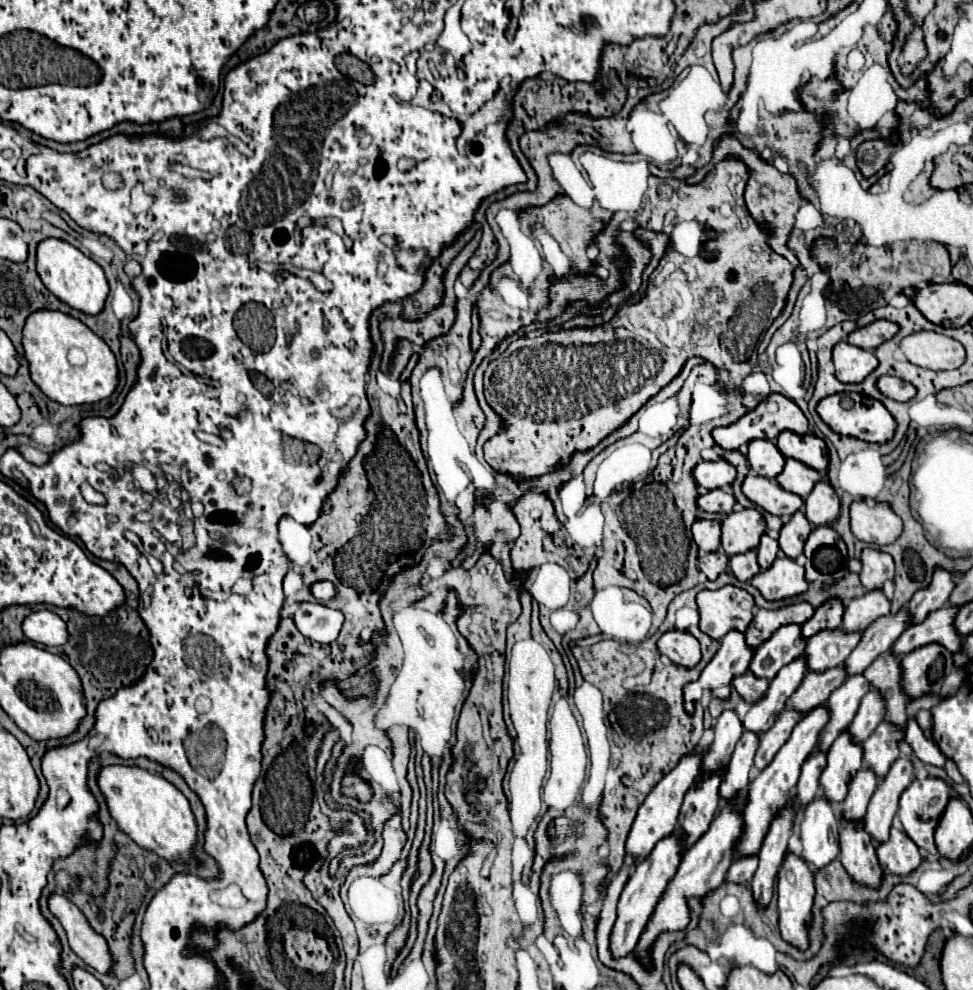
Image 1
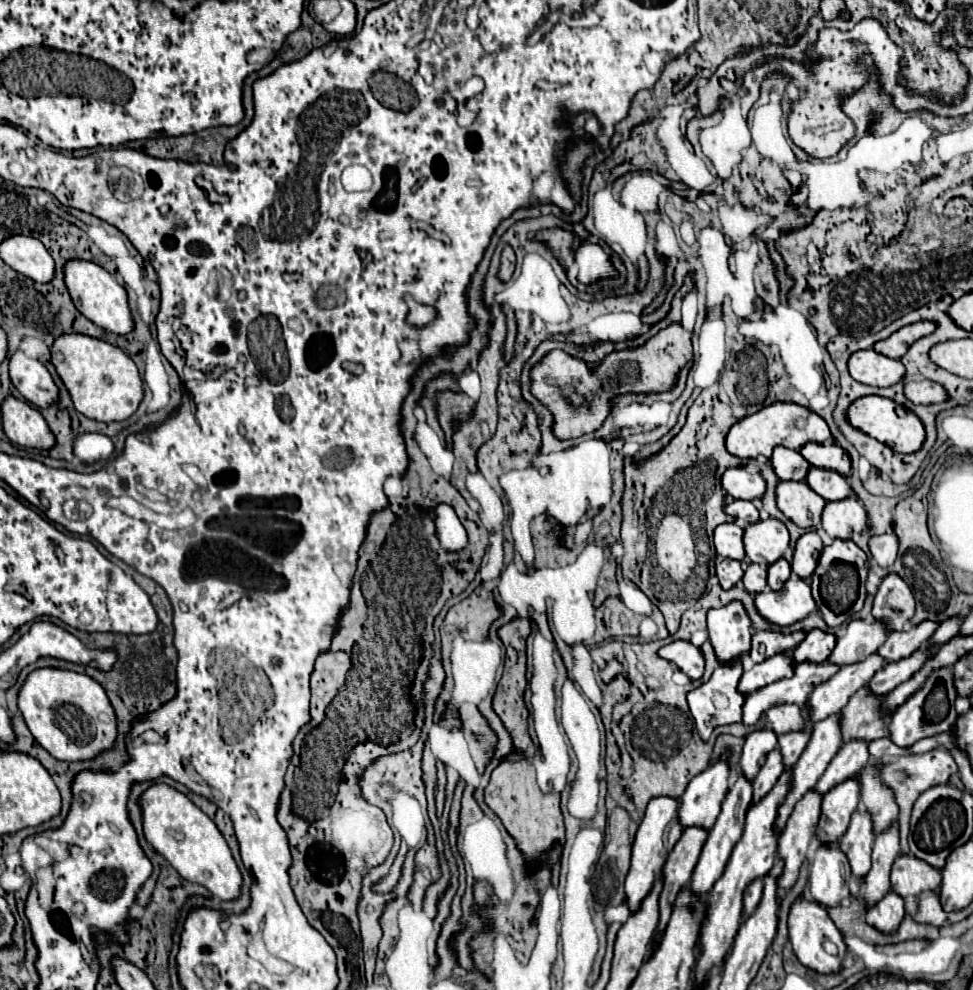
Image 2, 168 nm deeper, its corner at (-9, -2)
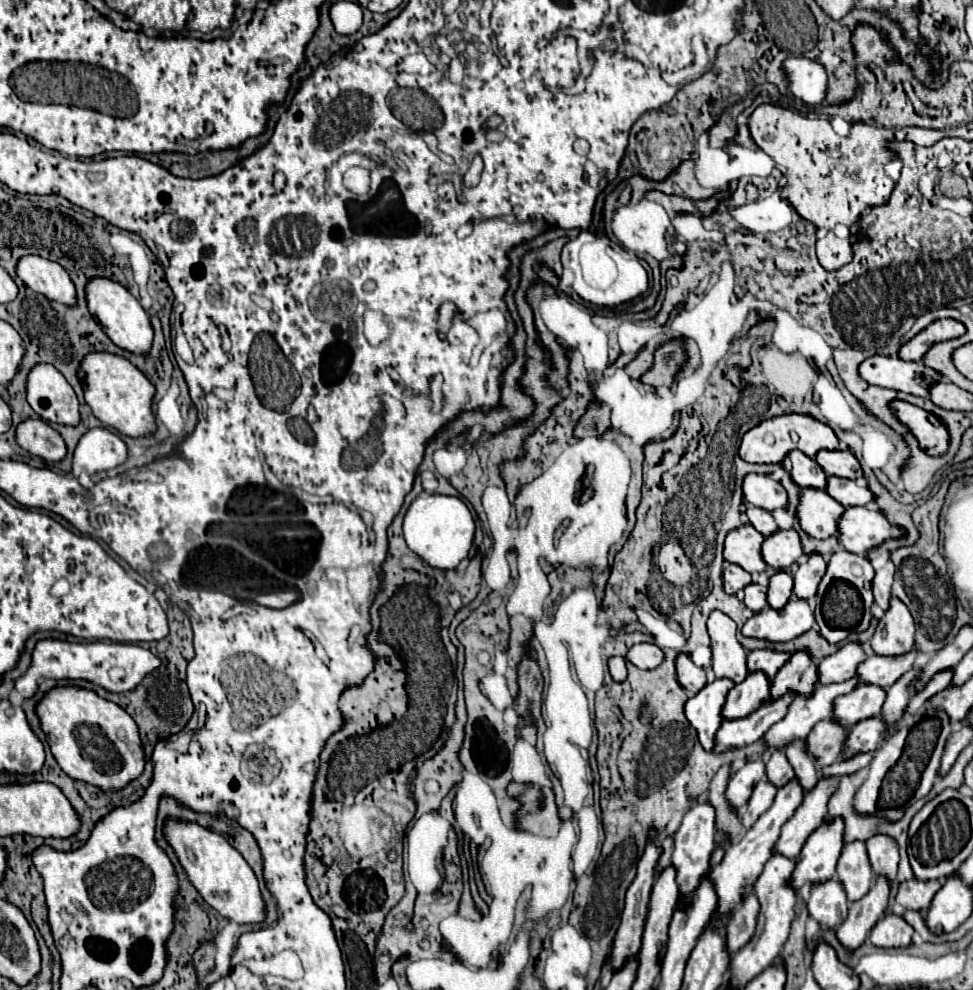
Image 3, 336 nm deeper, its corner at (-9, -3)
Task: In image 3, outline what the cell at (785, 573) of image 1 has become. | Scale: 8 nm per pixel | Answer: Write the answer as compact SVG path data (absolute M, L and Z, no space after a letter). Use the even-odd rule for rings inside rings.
M793 595L783 609L771 609L767 605L763 611L749 617L743 625L743 635L767 641L791 641L813 627L815 615L809 603Z

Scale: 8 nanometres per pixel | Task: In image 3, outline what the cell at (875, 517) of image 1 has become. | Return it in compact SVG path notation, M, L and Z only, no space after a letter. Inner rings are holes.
M887 561L887 567L879 569L879 571L875 573L875 579L873 579L873 595L875 595L875 601L881 605L883 611L889 607L893 573L895 573L895 565L893 565L891 561Z

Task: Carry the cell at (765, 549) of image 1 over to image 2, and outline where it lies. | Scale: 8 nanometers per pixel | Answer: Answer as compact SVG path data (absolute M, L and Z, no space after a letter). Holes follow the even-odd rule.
M779 558L775 564L771 564L767 568L767 576L769 576L769 588L777 592L789 580L789 576L791 576L791 564L785 558Z

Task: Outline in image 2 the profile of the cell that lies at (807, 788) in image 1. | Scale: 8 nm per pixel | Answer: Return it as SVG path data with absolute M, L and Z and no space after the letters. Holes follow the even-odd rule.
M809 790L803 800L797 802L783 834L777 840L777 856L783 860L783 872L777 878L777 898L785 898L785 894L793 888L799 878L799 868L805 860L805 852L809 842L815 836L815 826L821 812L821 796L815 790Z

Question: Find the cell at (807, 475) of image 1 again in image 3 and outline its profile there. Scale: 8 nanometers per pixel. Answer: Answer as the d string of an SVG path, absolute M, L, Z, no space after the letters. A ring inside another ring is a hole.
M829 475L827 477L827 487L825 491L839 501L843 507L853 507L853 505L865 505L869 501L873 501L873 495L869 489L859 487L855 481L851 479L843 479L843 477L835 477Z

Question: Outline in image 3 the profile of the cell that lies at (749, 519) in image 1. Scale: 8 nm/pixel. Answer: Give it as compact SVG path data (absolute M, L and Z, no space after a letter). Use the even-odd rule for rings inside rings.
M779 529L765 537L761 545L763 561L773 569L783 569L803 555L803 547L795 529Z

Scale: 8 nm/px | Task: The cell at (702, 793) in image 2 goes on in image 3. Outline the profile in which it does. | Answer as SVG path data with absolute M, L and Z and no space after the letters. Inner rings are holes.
M695 803L683 817L681 827L675 833L675 849L673 849L673 865L677 867L677 883L681 895L693 891L701 879L709 871L709 855L715 847L715 807L705 803Z

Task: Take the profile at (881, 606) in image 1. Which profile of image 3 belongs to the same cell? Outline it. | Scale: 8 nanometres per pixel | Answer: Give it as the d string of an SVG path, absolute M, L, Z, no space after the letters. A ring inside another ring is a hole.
M859 641L845 643L837 653L825 657L819 663L819 667L817 667L819 681L817 681L817 685L841 683L841 681L851 679L857 673L857 665L861 661L865 661L865 657L867 657L865 647Z

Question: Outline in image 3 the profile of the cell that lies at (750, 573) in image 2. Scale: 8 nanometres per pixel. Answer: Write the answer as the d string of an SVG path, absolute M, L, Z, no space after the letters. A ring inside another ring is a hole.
M749 583L749 585L745 587L745 599L743 599L743 603L745 603L753 613L761 611L761 609L767 605L765 599L767 599L767 587L765 587L765 585Z

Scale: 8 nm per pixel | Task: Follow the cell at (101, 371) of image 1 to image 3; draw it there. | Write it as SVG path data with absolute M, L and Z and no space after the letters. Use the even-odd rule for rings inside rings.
M91 351L81 359L77 373L83 381L85 401L105 427L113 427L127 437L139 437L155 431L155 419L151 413L155 387L129 359L107 351Z

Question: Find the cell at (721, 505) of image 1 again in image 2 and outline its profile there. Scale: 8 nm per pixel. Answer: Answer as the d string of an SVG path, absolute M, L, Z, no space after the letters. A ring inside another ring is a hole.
M735 500L735 502L727 504L725 512L743 520L743 522L747 522L747 524L759 522L759 510L753 506L753 502L747 502L747 500Z

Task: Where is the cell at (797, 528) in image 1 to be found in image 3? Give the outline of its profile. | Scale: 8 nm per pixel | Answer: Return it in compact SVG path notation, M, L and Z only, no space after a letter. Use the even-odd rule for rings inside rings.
M811 553L807 557L807 561L803 561L799 565L799 569L793 573L793 579L795 579L795 587L793 587L793 593L799 597L799 599L809 599L811 595L815 595L817 591L817 583L821 581L821 575L825 573L825 559L821 553Z

